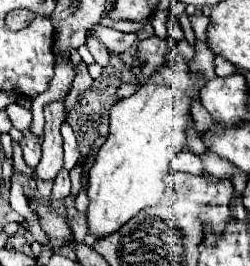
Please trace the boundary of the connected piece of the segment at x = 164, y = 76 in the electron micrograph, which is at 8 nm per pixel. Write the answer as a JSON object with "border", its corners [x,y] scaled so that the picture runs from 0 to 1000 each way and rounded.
{"border":[[[756,222],[660,237],[540,357],[460,387],[436,417],[436,515],[404,545],[388,613],[356,643],[348,861],[412,898],[476,868],[564,786],[628,771],[660,726],[660,658],[700,583],[740,553],[740,477],[764,440],[764,380],[804,305],[756,297]]]}

